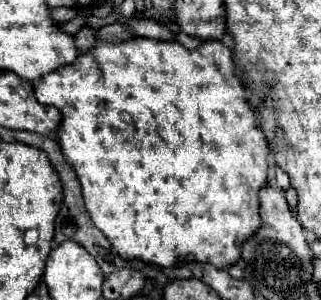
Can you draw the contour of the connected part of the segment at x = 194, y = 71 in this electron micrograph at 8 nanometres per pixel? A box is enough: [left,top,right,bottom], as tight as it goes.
[35,39,269,269]

